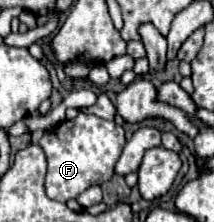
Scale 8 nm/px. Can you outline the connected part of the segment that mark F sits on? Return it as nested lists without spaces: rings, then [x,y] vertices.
[[[82,111],[76,119],[62,121],[54,129],[46,131],[40,139],[40,147],[48,159],[48,173],[44,181],[46,195],[66,203],[68,199],[76,199],[90,185],[102,185],[114,175],[114,167],[124,143],[124,129],[120,125],[96,115],[86,115]]]

